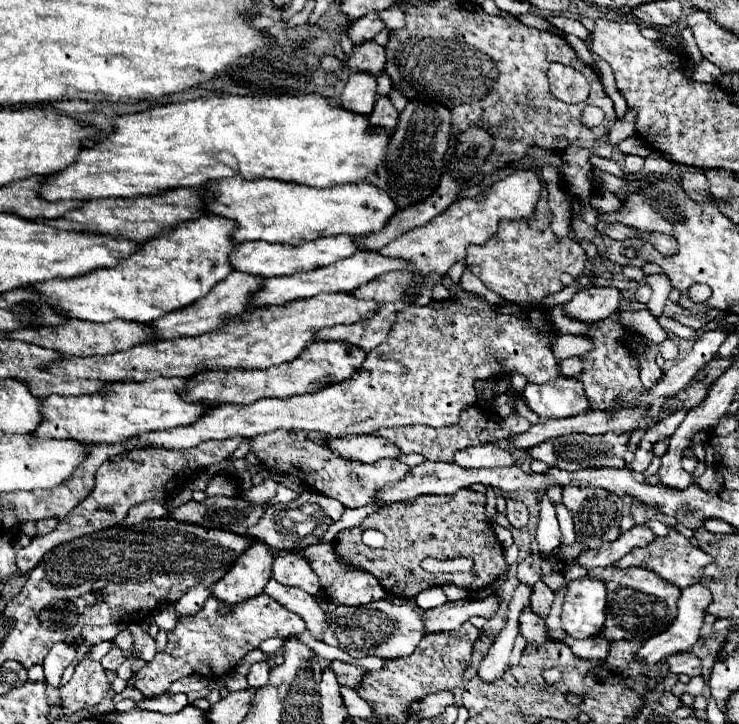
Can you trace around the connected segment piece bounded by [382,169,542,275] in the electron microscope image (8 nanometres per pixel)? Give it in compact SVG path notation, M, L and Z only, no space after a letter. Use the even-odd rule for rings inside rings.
M530 169L514 171L506 179L494 183L484 193L476 197L464 197L452 203L444 213L434 217L428 225L416 227L404 233L402 237L394 239L386 247L382 247L382 253L388 257L404 257L410 263L408 269L444 275L454 263L460 263L466 259L468 245L480 245L492 239L496 235L500 221L504 219L520 221L520 219L532 217L536 201L540 199L540 193L542 193L542 183L534 171Z

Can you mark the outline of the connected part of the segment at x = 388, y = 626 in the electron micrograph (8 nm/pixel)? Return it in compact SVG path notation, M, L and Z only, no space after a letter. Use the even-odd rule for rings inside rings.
M386 599L360 605L360 607L334 607L328 613L328 627L324 633L324 643L340 647L352 657L376 655L382 659L394 659L410 655L424 633L424 609L418 607L414 599L404 599L402 605L394 605Z

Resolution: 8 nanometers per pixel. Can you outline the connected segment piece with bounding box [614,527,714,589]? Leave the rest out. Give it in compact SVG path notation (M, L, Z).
M668 527L668 535L666 537L656 537L652 543L648 543L646 547L636 547L632 549L632 553L628 553L626 557L622 557L620 561L616 561L614 567L618 569L630 569L630 567L644 567L648 571L654 571L660 579L684 589L692 583L698 583L702 579L702 569L712 563L714 559L704 553L700 547L692 545L684 535L678 533L676 527Z

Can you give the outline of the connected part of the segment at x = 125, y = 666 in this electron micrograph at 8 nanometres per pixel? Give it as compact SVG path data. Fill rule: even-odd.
M128 655L128 657L124 659L124 663L116 669L116 675L122 677L124 681L128 681L128 679L132 677L132 665L134 665L134 663L138 663L138 657L136 657L136 655Z

